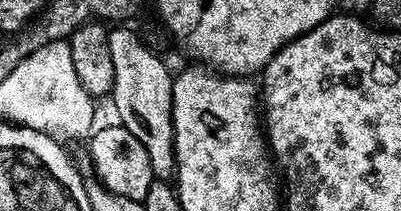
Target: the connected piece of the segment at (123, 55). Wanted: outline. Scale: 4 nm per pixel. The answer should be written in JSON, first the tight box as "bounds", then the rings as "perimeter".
{"bounds":[108,28,176,180],"perimeter":[[[112,28],[108,31],[108,43],[110,44],[110,60],[114,60],[114,88],[110,95],[110,103],[116,109],[119,125],[124,126],[130,132],[130,136],[134,136],[142,142],[142,148],[146,148],[146,156],[150,156],[150,168],[152,169],[152,177],[156,180],[168,180],[173,177],[176,168],[176,153],[174,152],[174,136],[172,135],[172,79],[173,71],[168,71],[168,66],[135,34],[132,30],[124,30],[128,28]]]}

